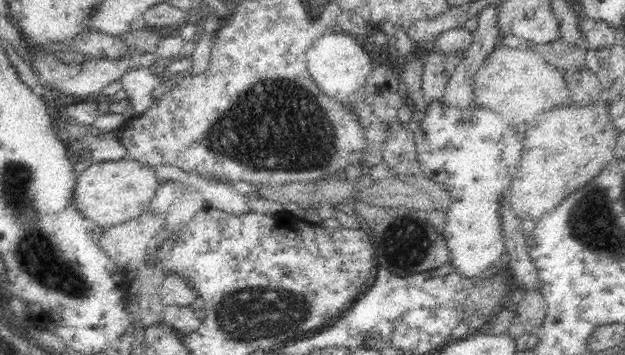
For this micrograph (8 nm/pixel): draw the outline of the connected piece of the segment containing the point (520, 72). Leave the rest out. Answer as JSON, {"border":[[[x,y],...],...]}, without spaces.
{"border":[[[507,40],[497,45],[491,54],[487,55],[479,70],[473,76],[472,98],[473,102],[501,114],[507,124],[521,124],[529,122],[535,114],[553,110],[555,106],[567,106],[570,100],[570,90],[564,77],[565,61],[550,61],[542,55],[542,51],[533,49],[531,46],[522,48],[512,46]]]}

